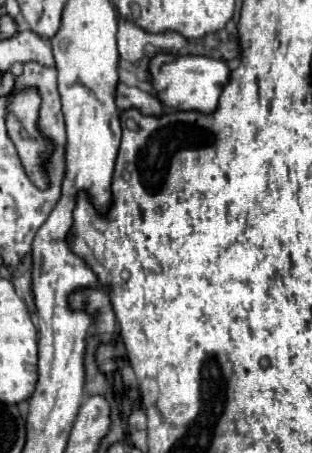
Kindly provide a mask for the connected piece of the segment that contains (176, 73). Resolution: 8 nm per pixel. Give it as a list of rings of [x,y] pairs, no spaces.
[[[158,53],[150,61],[150,73],[152,73],[152,83],[158,91],[158,99],[174,111],[198,111],[204,115],[214,113],[218,107],[218,97],[222,93],[222,87],[230,79],[230,69],[226,61],[214,59],[214,57],[204,57],[204,55],[166,55]]]

